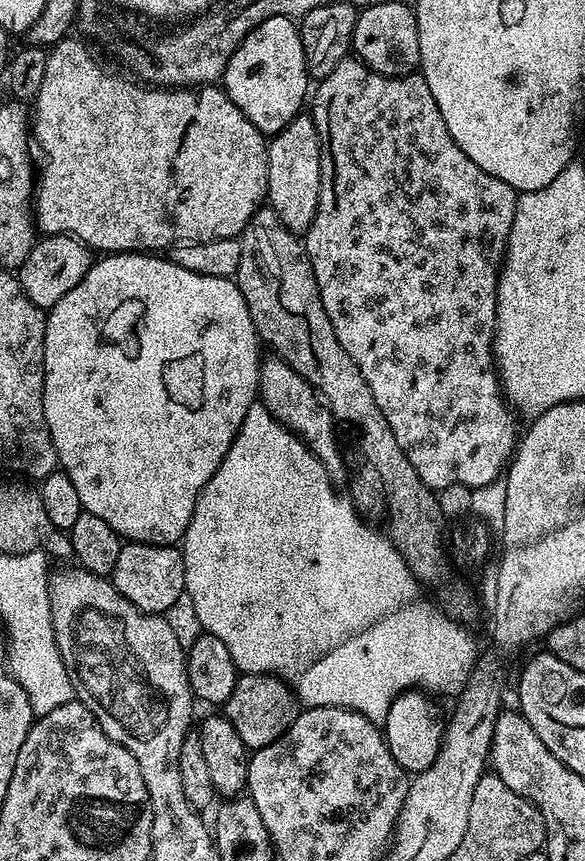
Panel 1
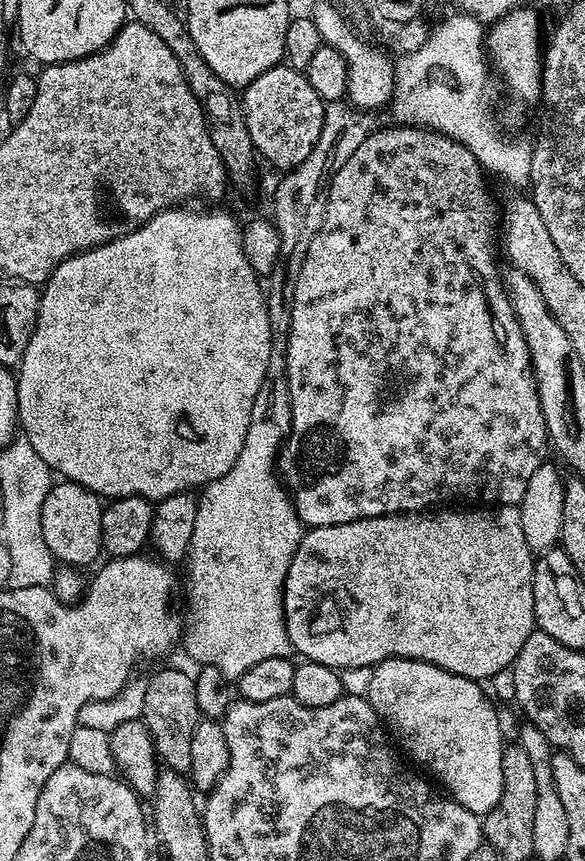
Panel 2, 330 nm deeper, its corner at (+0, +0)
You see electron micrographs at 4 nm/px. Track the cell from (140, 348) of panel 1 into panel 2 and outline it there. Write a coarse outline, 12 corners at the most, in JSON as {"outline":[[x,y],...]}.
{"outline":[[228,212],[66,258],[18,365],[57,477],[242,454],[272,331]]}

